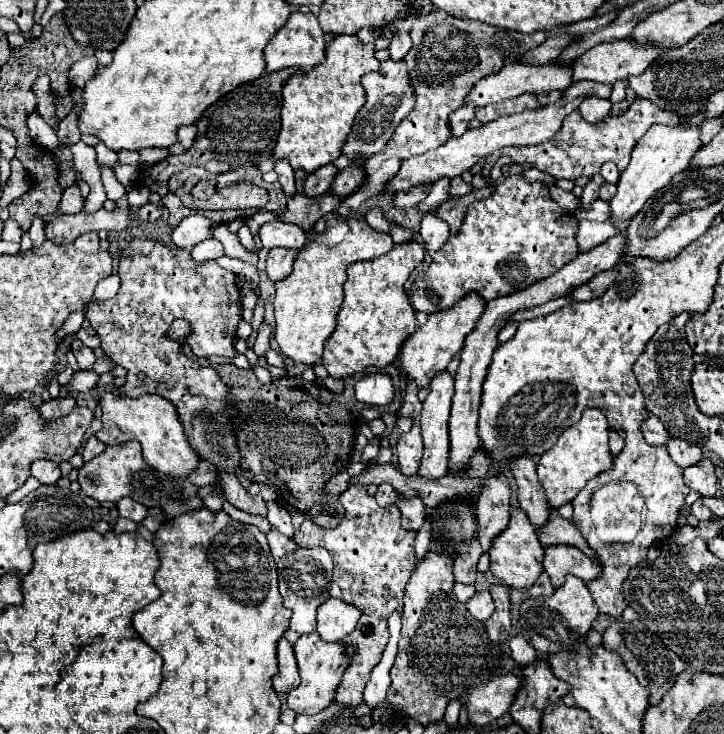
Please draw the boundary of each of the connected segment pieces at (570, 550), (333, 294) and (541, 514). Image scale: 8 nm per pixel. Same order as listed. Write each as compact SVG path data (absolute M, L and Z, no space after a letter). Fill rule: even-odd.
M548 545L544 549L544 571L550 575L552 585L560 587L568 573L580 577L582 581L592 581L600 575L598 561L586 557L578 547L570 545Z
M328 219L326 230L298 253L292 273L282 281L276 281L274 339L278 341L282 355L290 357L294 363L320 363L324 343L336 327L336 315L344 299L342 285L346 281L346 267L356 261L376 259L392 247L390 235L372 229L364 219Z
M518 457L518 461L510 461L510 465L506 465L506 467L512 471L512 475L518 483L518 503L528 513L530 523L534 527L544 525L548 521L550 505L546 503L544 489L538 481L536 465L534 465L532 457Z

